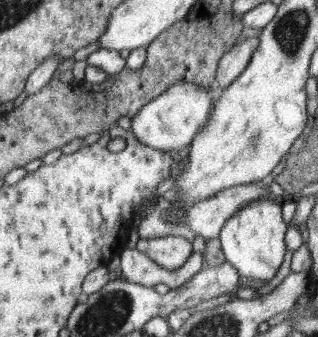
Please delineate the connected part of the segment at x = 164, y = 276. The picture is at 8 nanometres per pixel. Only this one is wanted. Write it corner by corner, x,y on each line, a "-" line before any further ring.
136,248
123,252
119,264
126,281
144,287
167,284
171,289
178,289
206,265
203,254
194,252
181,268
167,270

